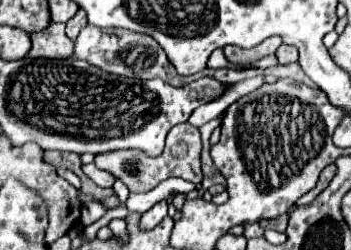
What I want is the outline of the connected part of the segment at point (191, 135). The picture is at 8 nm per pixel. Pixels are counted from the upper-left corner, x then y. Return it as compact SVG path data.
M181 123L169 131L165 149L159 157L147 157L143 151L137 151L137 149L125 149L125 151L109 151L109 153L95 155L95 165L99 169L107 167L107 171L111 175L119 177L129 187L131 193L147 193L169 177L183 177L183 179L199 185L203 181L199 155L201 155L199 129L193 127L191 123Z

